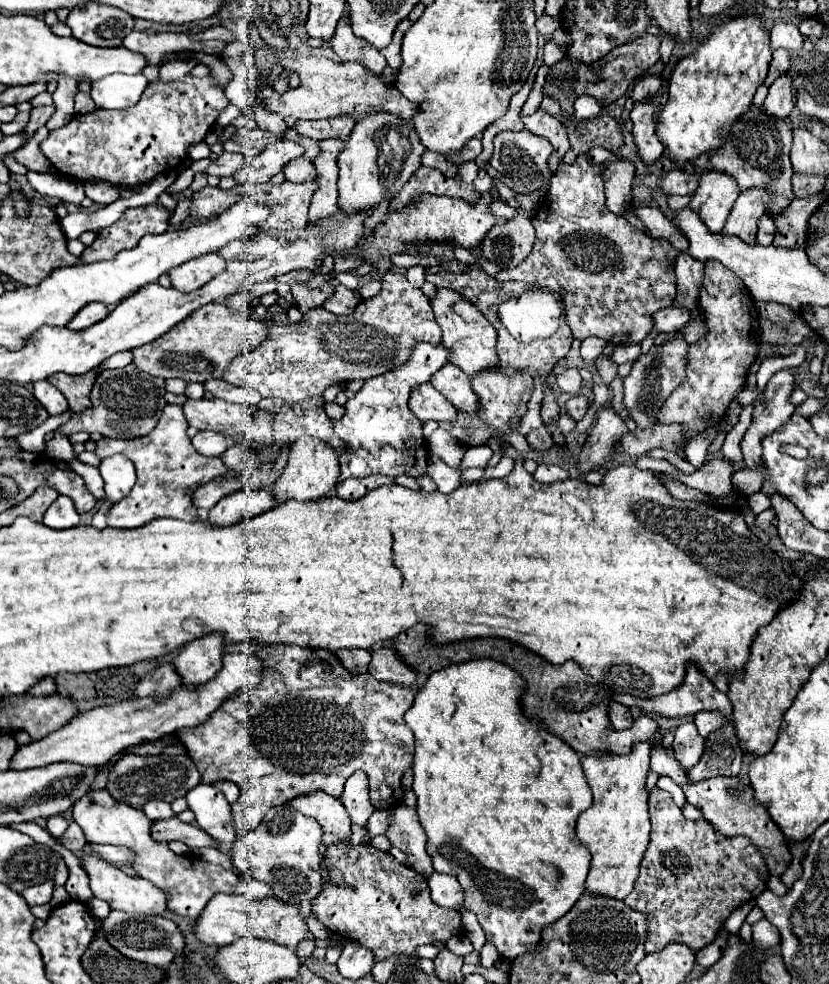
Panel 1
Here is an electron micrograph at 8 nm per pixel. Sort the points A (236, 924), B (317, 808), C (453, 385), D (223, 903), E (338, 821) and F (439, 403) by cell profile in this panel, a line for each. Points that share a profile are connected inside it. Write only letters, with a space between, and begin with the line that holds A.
A D
B E
C
F

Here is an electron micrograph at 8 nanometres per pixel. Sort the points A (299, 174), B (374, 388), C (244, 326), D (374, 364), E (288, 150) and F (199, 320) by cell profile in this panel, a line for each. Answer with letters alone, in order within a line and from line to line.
A
B
C F
D
E

